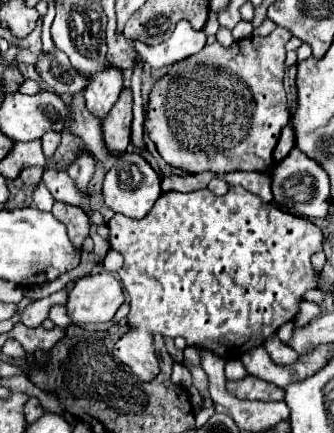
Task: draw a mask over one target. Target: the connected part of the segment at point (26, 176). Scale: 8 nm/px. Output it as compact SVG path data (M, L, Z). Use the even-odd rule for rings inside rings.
M26 167L20 171L20 179L24 181L24 185L36 185L42 179L42 171L42 167Z

